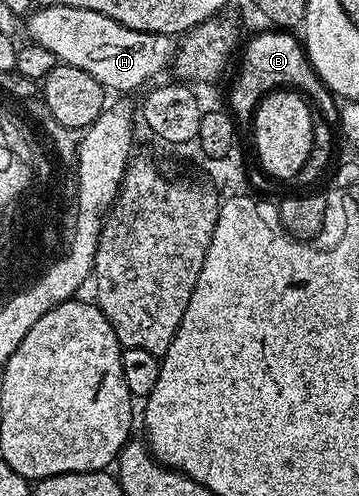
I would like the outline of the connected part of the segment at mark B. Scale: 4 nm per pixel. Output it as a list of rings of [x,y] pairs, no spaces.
[[[269,28],[266,34],[257,34],[249,43],[244,46],[239,54],[239,62],[241,58],[241,67],[237,70],[237,79],[233,82],[233,87],[229,90],[229,102],[231,113],[234,119],[242,120],[241,118],[248,119],[254,113],[255,106],[258,100],[265,97],[266,94],[272,94],[273,91],[282,88],[292,88],[300,92],[311,103],[312,109],[315,111],[316,117],[327,120],[333,124],[337,121],[337,111],[339,109],[338,99],[325,87],[325,82],[315,72],[315,68],[309,62],[309,56],[305,52],[305,48],[300,37],[297,38],[293,32],[282,32],[277,28]]]

